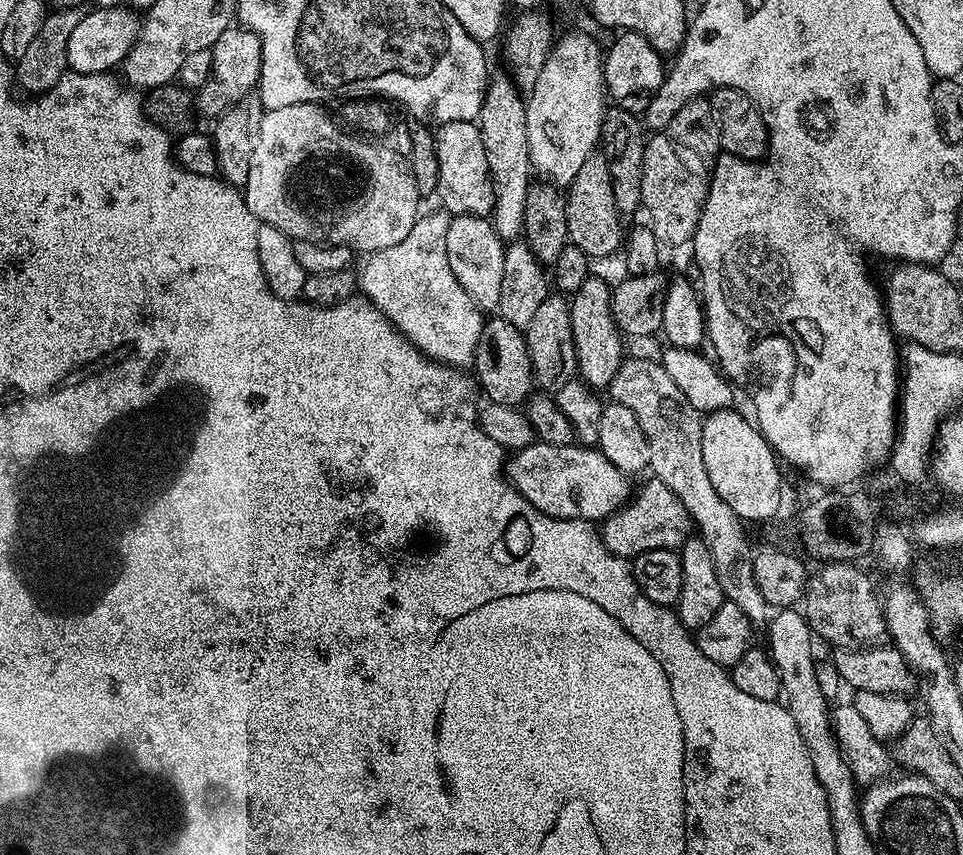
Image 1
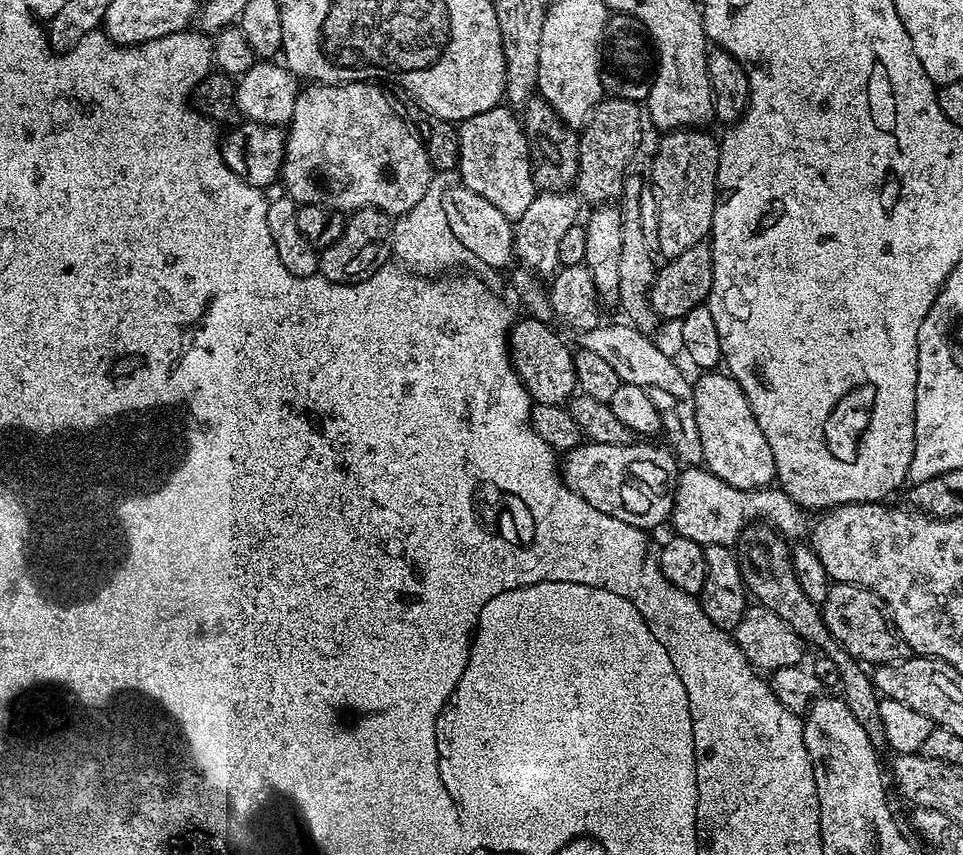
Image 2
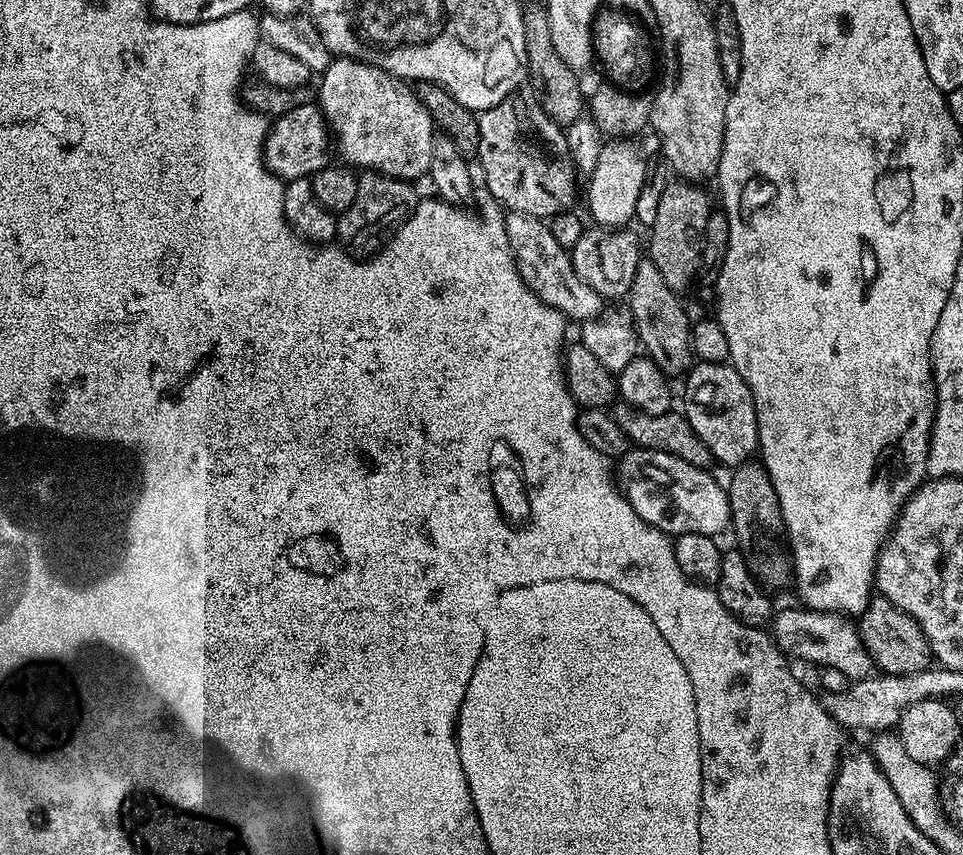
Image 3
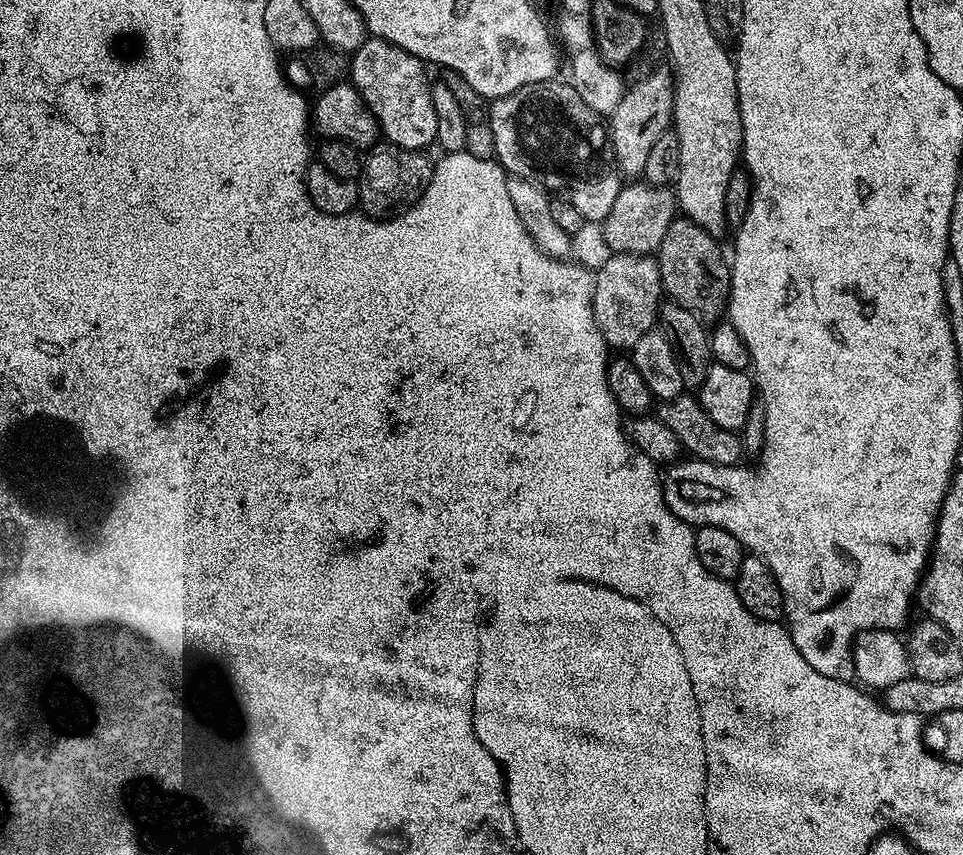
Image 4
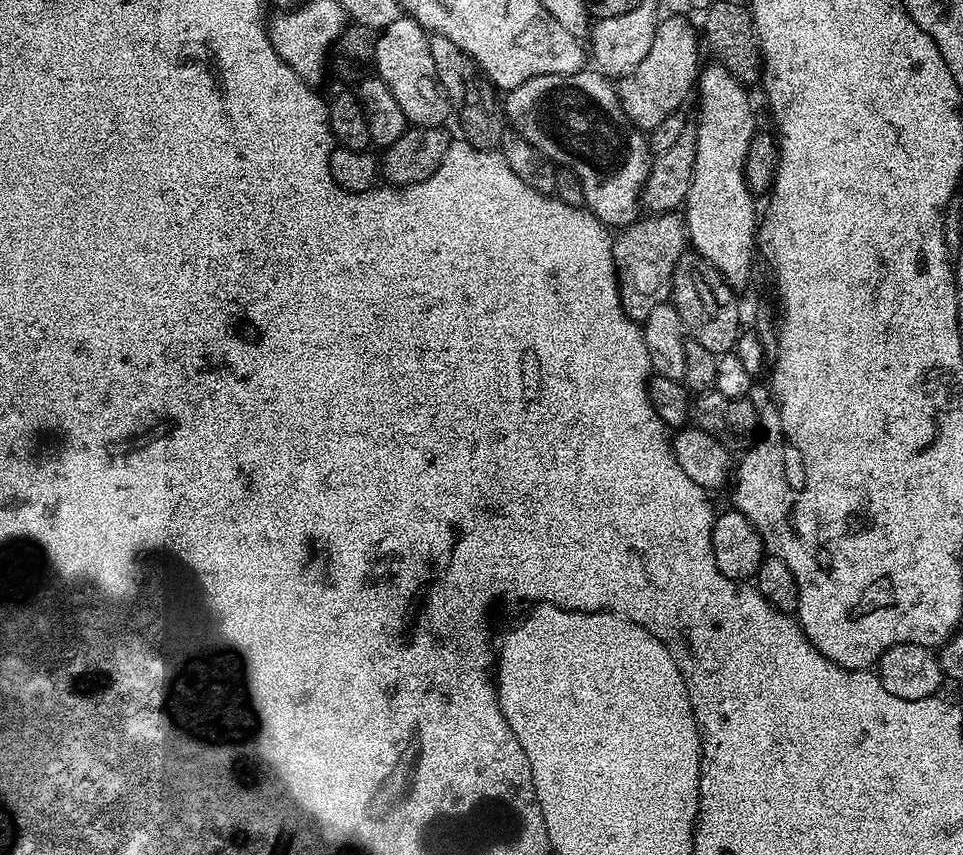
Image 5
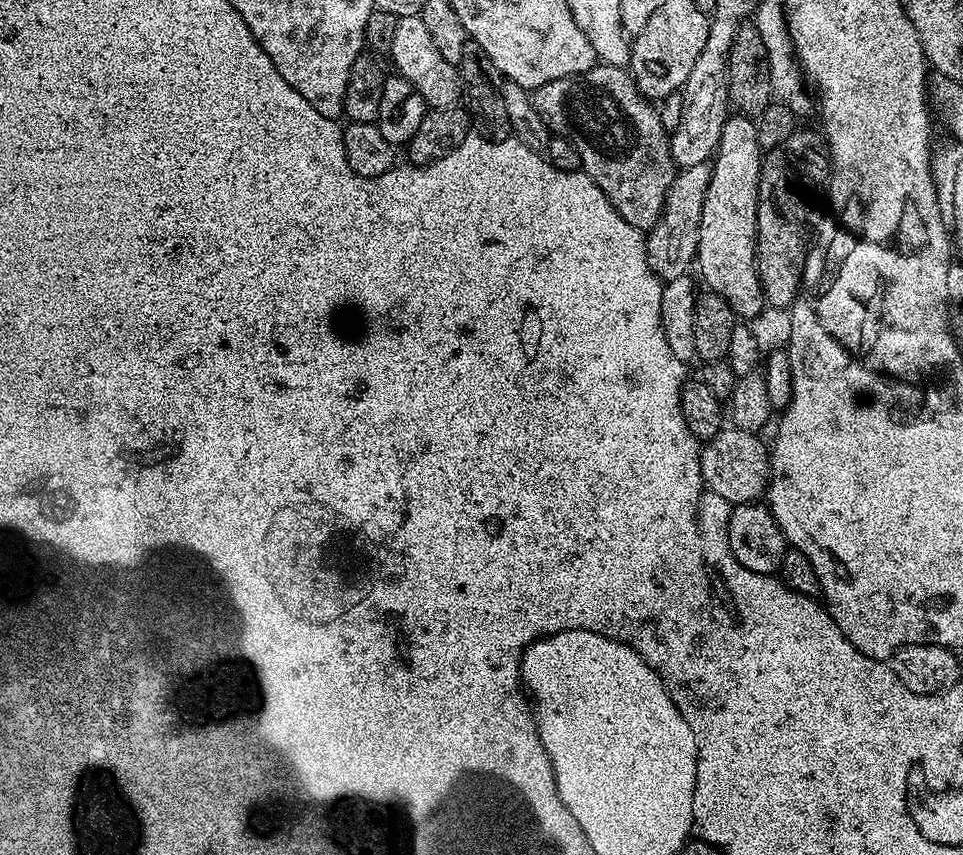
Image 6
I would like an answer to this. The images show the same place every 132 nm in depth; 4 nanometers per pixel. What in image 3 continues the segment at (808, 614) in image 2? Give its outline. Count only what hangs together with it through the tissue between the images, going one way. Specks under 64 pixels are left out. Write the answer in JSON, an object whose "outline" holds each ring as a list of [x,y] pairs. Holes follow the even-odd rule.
{"outline":[[[751,460],[737,465],[730,482],[727,481],[728,505],[731,506],[731,527],[736,536],[737,549],[743,554],[751,568],[753,576],[767,587],[780,588],[794,576],[794,570],[788,555],[784,539],[784,519],[781,504],[773,480],[761,461]]]}

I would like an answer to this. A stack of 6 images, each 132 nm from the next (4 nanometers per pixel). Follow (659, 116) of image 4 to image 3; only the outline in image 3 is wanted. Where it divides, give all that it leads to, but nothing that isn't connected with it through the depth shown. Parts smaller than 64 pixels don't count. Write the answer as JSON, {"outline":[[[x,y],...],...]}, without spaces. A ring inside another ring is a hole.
{"outline":[[[616,138],[605,143],[598,154],[597,165],[587,177],[588,180],[588,212],[601,228],[620,230],[636,212],[640,204],[640,195],[644,192],[644,179],[648,176],[648,168],[644,165],[644,156],[632,145],[628,138]]]}

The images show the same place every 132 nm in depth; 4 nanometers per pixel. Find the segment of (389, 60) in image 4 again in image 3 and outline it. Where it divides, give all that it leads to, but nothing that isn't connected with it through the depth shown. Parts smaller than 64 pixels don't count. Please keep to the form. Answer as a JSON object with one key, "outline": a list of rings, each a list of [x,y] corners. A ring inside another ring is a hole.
{"outline":[[[334,58],[326,70],[319,73],[320,92],[318,88],[318,107],[327,120],[331,135],[334,137],[334,148],[340,151],[341,161],[356,160],[361,164],[375,164],[376,167],[384,168],[384,171],[392,172],[402,176],[413,176],[417,172],[424,171],[424,165],[428,164],[429,149],[434,139],[434,125],[432,115],[422,106],[419,95],[414,91],[413,85],[409,81],[402,80],[398,76],[391,76],[388,72],[375,68],[372,64],[366,64],[363,60],[349,60],[347,58]]]}

